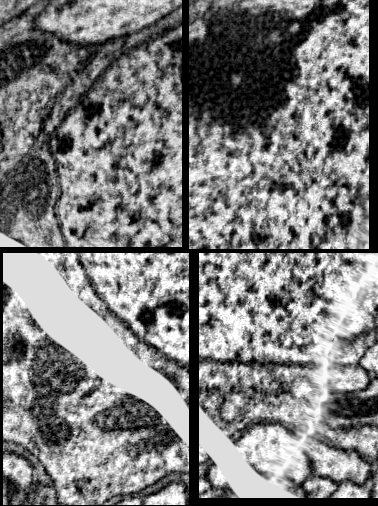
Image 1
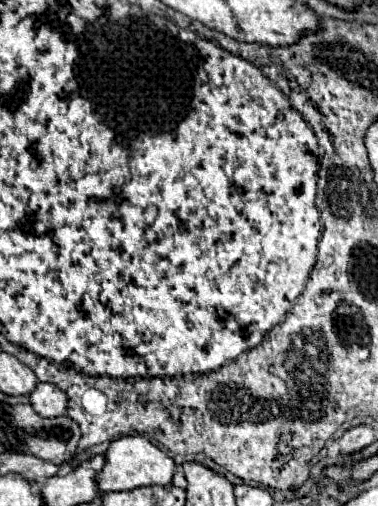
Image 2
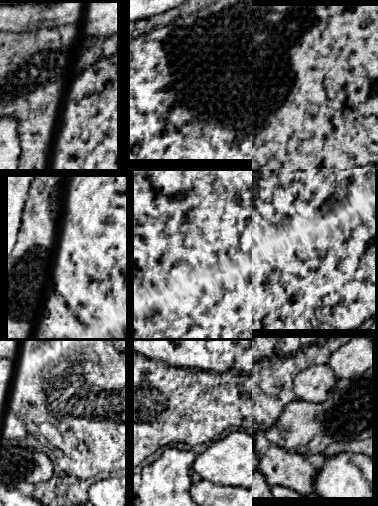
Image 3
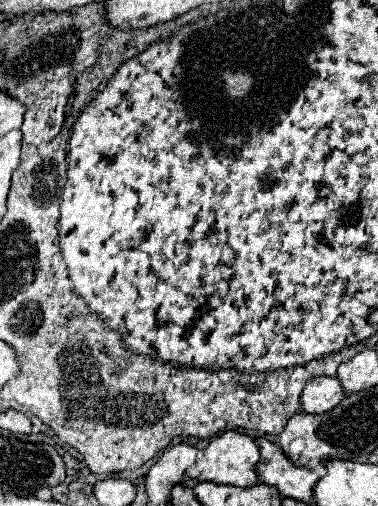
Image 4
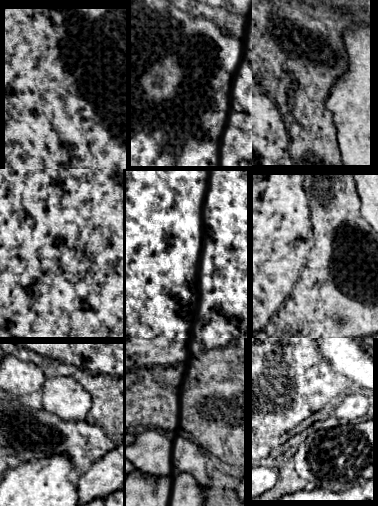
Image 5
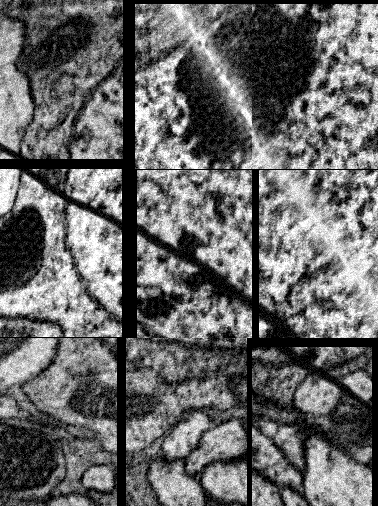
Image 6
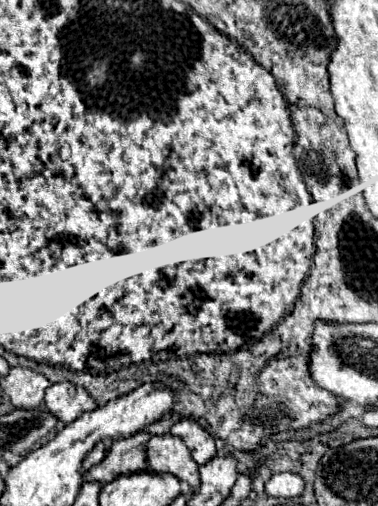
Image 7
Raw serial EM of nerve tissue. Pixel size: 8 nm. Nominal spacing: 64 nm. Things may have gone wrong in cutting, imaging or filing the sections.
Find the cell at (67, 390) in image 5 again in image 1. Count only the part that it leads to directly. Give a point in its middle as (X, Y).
(351, 379)

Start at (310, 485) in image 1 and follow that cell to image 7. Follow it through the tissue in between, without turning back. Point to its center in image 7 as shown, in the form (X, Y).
(86, 505)

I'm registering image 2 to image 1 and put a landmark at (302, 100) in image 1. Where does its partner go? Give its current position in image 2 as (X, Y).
(73, 110)

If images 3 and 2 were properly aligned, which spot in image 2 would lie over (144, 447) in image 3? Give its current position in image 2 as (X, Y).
(228, 452)

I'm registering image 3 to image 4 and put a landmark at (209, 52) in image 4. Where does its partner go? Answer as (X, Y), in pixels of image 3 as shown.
(202, 43)

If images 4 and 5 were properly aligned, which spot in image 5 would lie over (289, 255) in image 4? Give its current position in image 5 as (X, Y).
(95, 256)

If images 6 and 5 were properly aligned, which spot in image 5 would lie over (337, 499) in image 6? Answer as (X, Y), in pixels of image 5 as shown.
(45, 496)

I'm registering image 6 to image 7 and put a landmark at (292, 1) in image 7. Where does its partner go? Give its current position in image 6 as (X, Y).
(76, 14)

